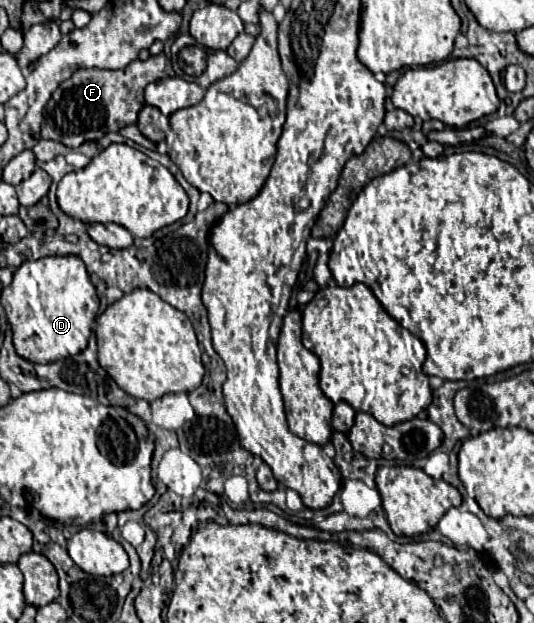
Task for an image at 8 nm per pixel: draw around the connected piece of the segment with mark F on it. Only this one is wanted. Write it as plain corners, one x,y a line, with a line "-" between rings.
158,54
148,60
134,60
124,70
76,70
48,100
42,122
42,138
62,142
68,148
78,148
88,140
100,140
108,132
118,132
128,124
136,124
138,114
144,108
144,88
150,82
166,78
170,74
168,64
170,60
166,54

